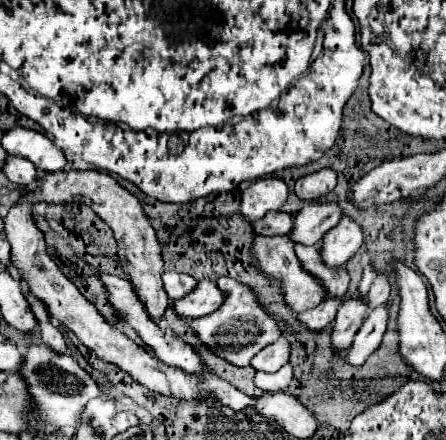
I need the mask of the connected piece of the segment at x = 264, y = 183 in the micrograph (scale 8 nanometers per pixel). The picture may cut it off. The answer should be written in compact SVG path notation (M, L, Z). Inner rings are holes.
M261 178L249 184L241 194L241 214L247 220L259 220L269 210L279 210L287 200L287 184L283 178Z

